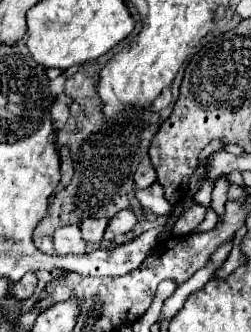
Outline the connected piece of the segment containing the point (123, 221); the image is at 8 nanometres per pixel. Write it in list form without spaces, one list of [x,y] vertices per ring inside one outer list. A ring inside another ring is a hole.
[[[124,209],[124,211],[116,213],[116,215],[110,219],[108,229],[104,231],[104,239],[106,239],[106,241],[112,241],[114,235],[128,233],[128,231],[132,231],[134,225],[136,225],[136,215],[134,215],[130,209]]]

